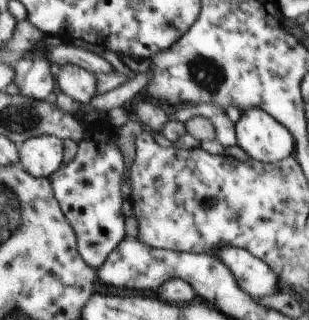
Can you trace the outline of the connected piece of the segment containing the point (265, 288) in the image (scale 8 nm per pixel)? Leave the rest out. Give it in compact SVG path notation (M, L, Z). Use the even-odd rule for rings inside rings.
M226 245L214 256L219 258L235 274L239 285L252 297L266 296L281 290L276 286L276 274L264 261L251 255L248 250Z

